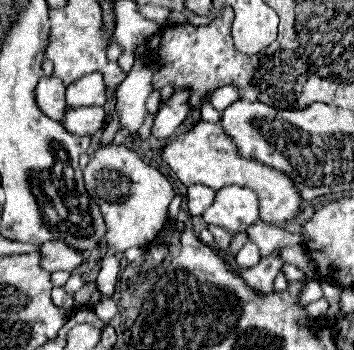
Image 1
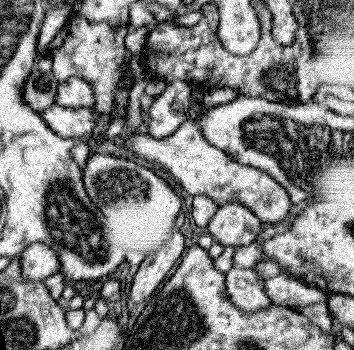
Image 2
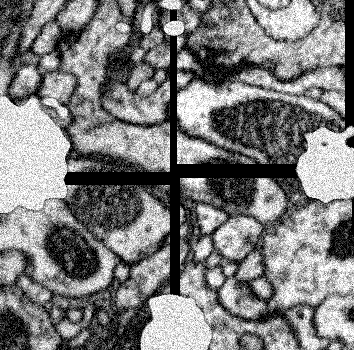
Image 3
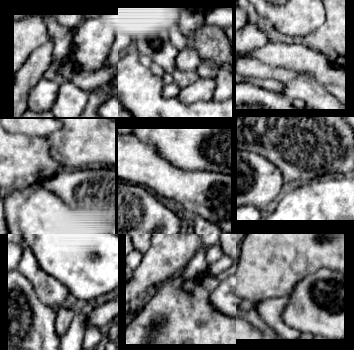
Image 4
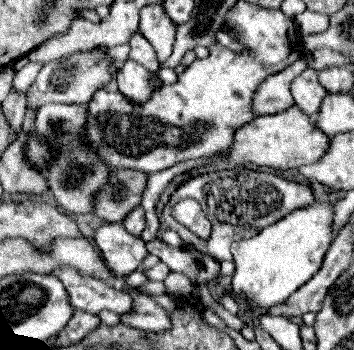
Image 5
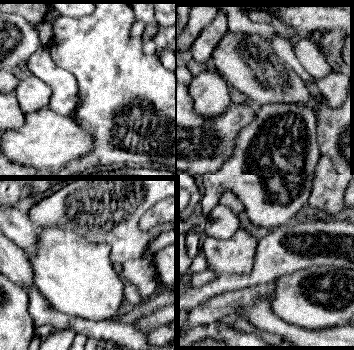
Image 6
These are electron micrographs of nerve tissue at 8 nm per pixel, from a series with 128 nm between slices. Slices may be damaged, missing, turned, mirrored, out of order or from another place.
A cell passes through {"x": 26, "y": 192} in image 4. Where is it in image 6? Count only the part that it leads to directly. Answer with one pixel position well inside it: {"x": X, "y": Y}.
{"x": 75, "y": 277}

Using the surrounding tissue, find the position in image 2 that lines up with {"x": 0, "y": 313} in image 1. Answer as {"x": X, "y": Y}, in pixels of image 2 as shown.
{"x": 0, "y": 320}

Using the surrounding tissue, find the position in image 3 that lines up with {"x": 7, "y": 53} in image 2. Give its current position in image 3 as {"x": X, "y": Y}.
{"x": 4, "y": 51}

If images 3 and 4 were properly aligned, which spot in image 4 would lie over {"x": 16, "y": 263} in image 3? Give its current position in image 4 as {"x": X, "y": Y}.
{"x": 31, "y": 254}

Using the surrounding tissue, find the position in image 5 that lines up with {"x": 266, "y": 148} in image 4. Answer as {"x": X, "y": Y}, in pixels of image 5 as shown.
{"x": 87, "y": 162}

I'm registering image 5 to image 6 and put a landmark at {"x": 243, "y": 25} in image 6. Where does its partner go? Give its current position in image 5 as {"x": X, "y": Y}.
{"x": 113, "y": 21}

